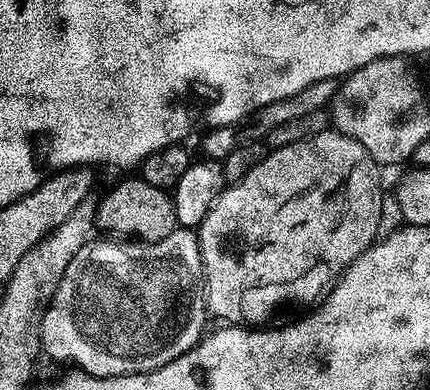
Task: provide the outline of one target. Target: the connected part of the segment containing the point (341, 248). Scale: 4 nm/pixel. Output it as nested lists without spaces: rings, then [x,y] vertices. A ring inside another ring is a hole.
[[[335,130],[307,136],[304,140],[294,142],[290,146],[271,149],[267,156],[262,158],[240,181],[225,187],[220,197],[212,204],[212,209],[208,211],[204,221],[200,223],[198,235],[204,263],[204,295],[207,311],[211,315],[213,312],[214,315],[221,316],[224,319],[221,321],[232,326],[260,326],[279,304],[315,305],[325,295],[329,285],[378,239],[378,218],[381,217],[382,198],[386,193],[386,188],[380,185],[380,172],[382,172],[381,165],[377,164],[374,158],[370,158],[370,154],[366,154],[366,150],[358,146],[354,138]]]

